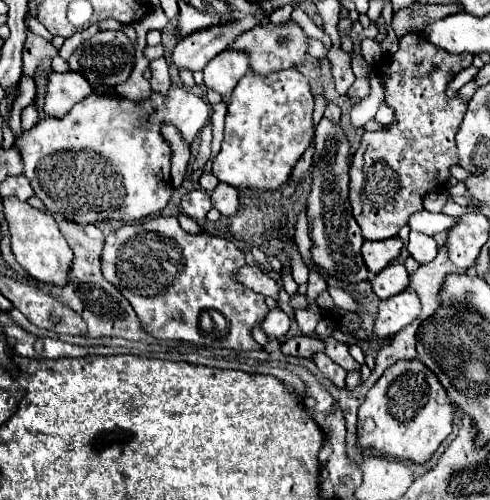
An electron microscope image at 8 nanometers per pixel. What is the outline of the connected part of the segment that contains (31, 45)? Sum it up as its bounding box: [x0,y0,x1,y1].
[22,27,60,75]

